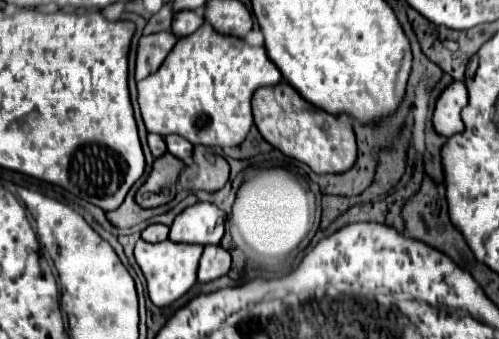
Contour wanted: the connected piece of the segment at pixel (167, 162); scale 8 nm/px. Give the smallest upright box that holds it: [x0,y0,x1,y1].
[135,155,183,207]

